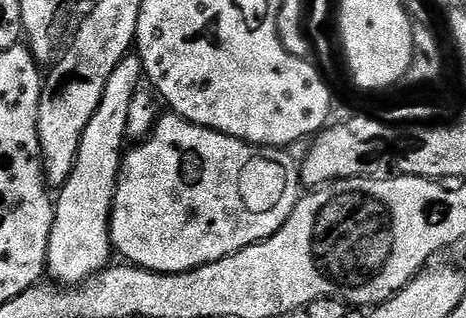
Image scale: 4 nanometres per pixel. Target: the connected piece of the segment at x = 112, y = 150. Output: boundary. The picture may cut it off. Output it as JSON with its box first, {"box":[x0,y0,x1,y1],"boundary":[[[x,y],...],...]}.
{"box":[47,57,142,284],"boundary":[[[126,57],[122,63],[115,65],[115,73],[107,77],[107,89],[103,89],[99,109],[95,109],[95,117],[91,117],[87,129],[83,129],[75,169],[71,169],[71,177],[67,177],[59,189],[53,208],[47,271],[50,276],[54,275],[52,278],[58,284],[84,283],[97,272],[105,270],[110,262],[109,218],[113,212],[113,190],[117,188],[117,174],[121,171],[123,152],[127,147],[127,113],[131,111],[131,101],[142,83],[140,59]]]}

